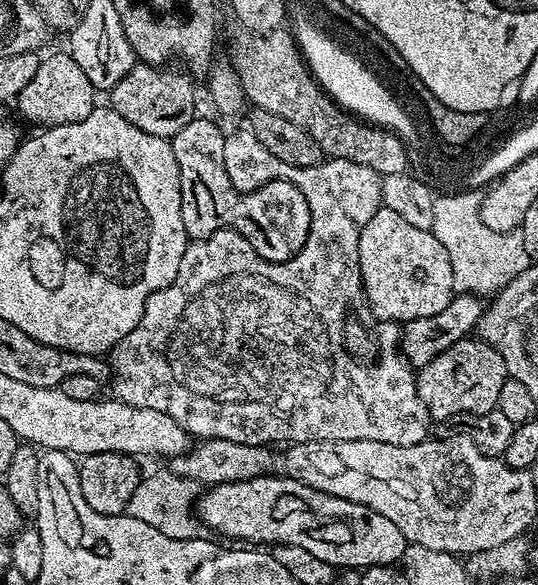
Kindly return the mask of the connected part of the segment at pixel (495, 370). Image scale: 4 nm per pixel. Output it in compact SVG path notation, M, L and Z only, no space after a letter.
M468 338L449 346L449 350L437 354L433 362L418 369L415 386L419 401L426 406L432 421L438 422L463 412L483 416L496 411L498 395L507 378L507 367L501 354L483 340Z

